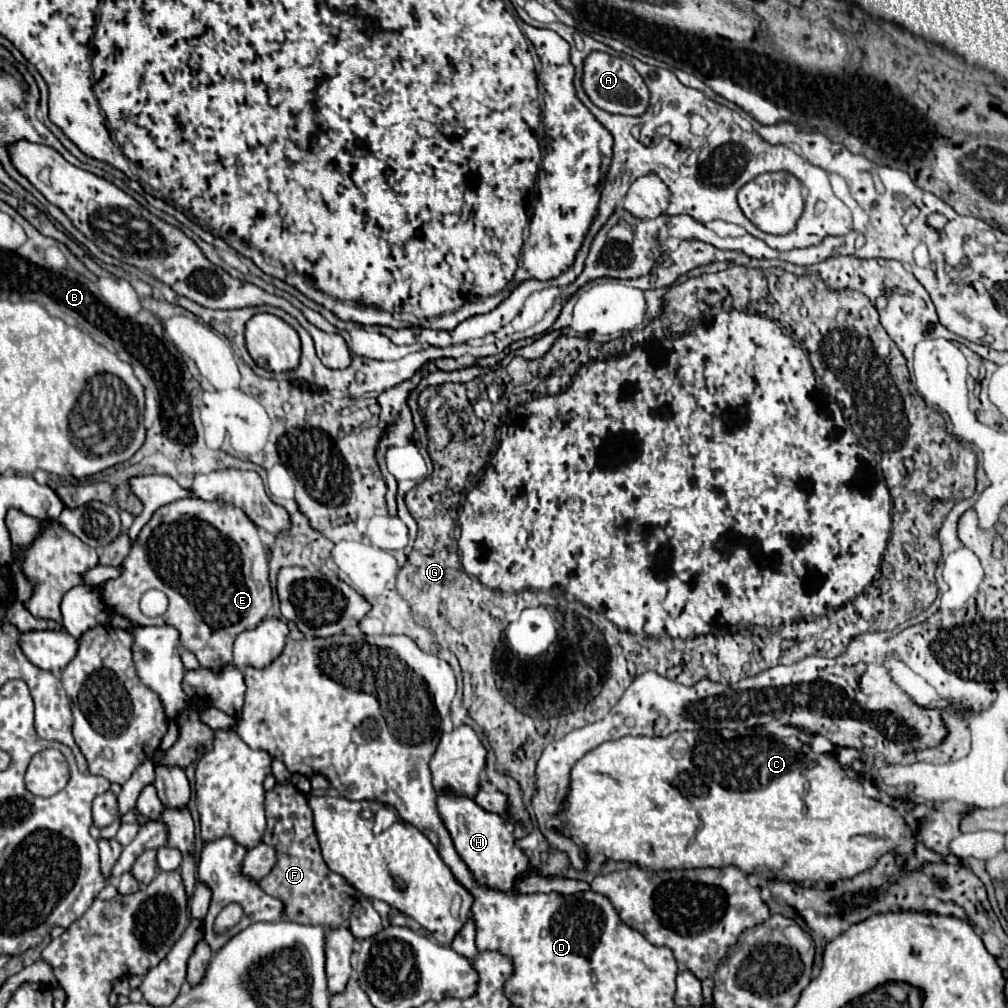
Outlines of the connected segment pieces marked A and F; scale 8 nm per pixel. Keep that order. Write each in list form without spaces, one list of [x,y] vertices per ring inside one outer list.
[[[592,51],[584,59],[582,89],[596,107],[608,113],[620,113],[620,115],[642,115],[650,99],[642,77],[628,61],[624,61],[622,57],[610,57],[608,53],[600,53],[600,51]]]
[[[276,783],[272,791],[266,791],[264,811],[266,829],[262,835],[262,843],[274,847],[276,863],[272,871],[258,881],[260,887],[264,887],[264,893],[284,903],[284,917],[288,921],[330,929],[340,927],[350,917],[358,893],[342,875],[330,871],[324,865],[314,833],[312,809],[308,807],[306,797],[292,783]]]

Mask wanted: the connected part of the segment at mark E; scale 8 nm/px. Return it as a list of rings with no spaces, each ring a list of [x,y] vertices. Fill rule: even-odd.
[[[178,499],[160,507],[140,531],[122,567],[124,571],[118,579],[106,581],[100,587],[108,611],[130,617],[134,625],[166,623],[176,627],[180,631],[182,647],[192,651],[202,667],[216,673],[232,663],[232,645],[236,635],[240,635],[240,631],[250,631],[252,627],[256,627],[256,623],[262,623],[272,607],[266,547],[260,541],[254,523],[244,515],[244,511],[224,501]],[[148,589],[164,591],[170,601],[168,611],[154,619],[142,615],[138,607],[142,593],[146,593]]]

